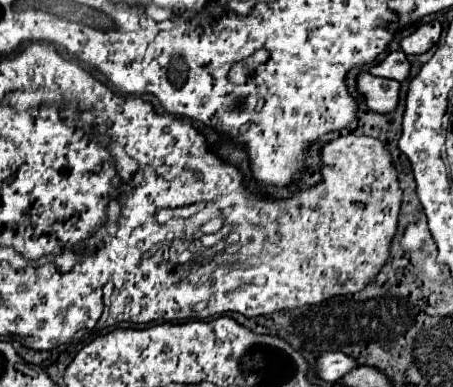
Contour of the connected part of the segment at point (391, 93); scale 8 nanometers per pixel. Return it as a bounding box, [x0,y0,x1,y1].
[357,73,401,113]

